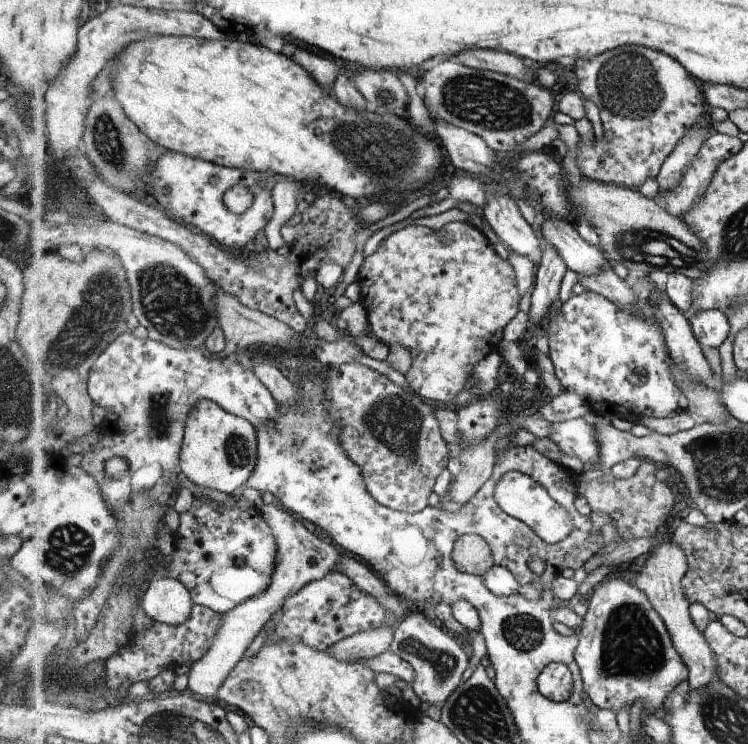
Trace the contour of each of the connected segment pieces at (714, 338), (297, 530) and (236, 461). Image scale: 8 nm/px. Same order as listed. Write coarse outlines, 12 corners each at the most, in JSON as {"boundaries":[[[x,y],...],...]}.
{"boundaries":[[[719,309],[689,321],[703,347],[719,348],[731,324]],[[273,502],[278,542],[266,593],[223,615],[188,690],[217,700],[255,636],[285,600],[335,571],[341,550]],[[213,400],[186,426],[181,469],[233,495],[256,471],[257,429]]]}

